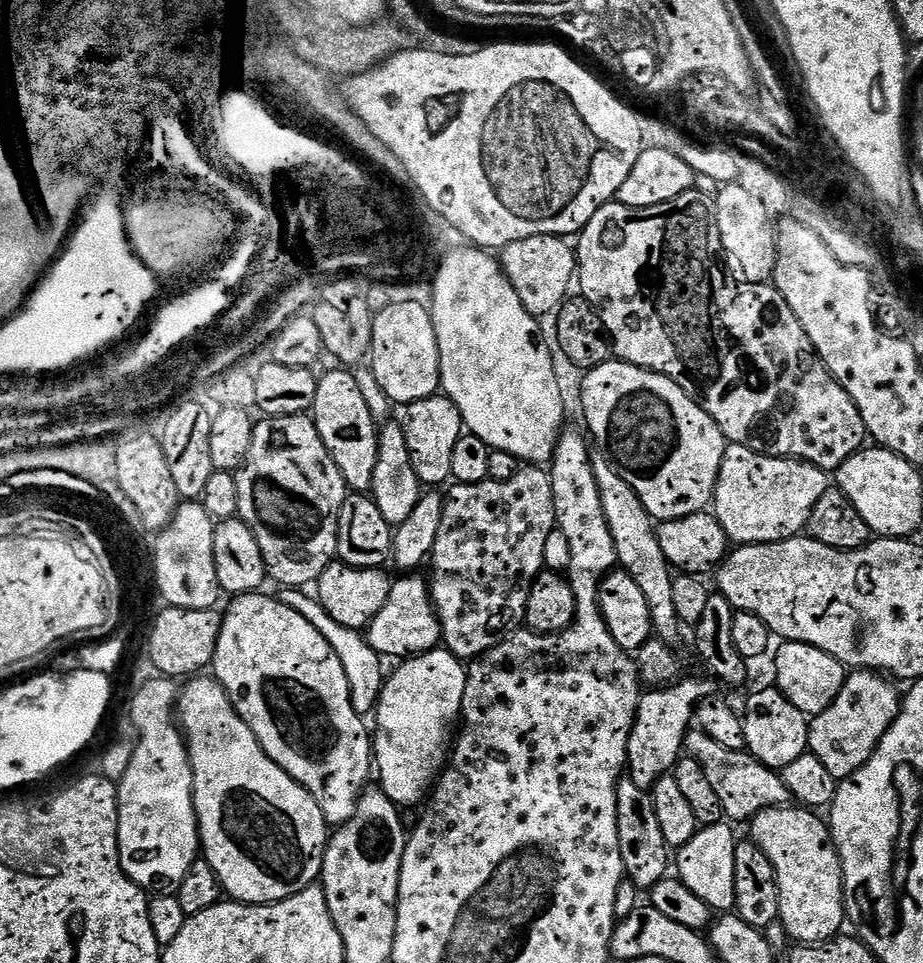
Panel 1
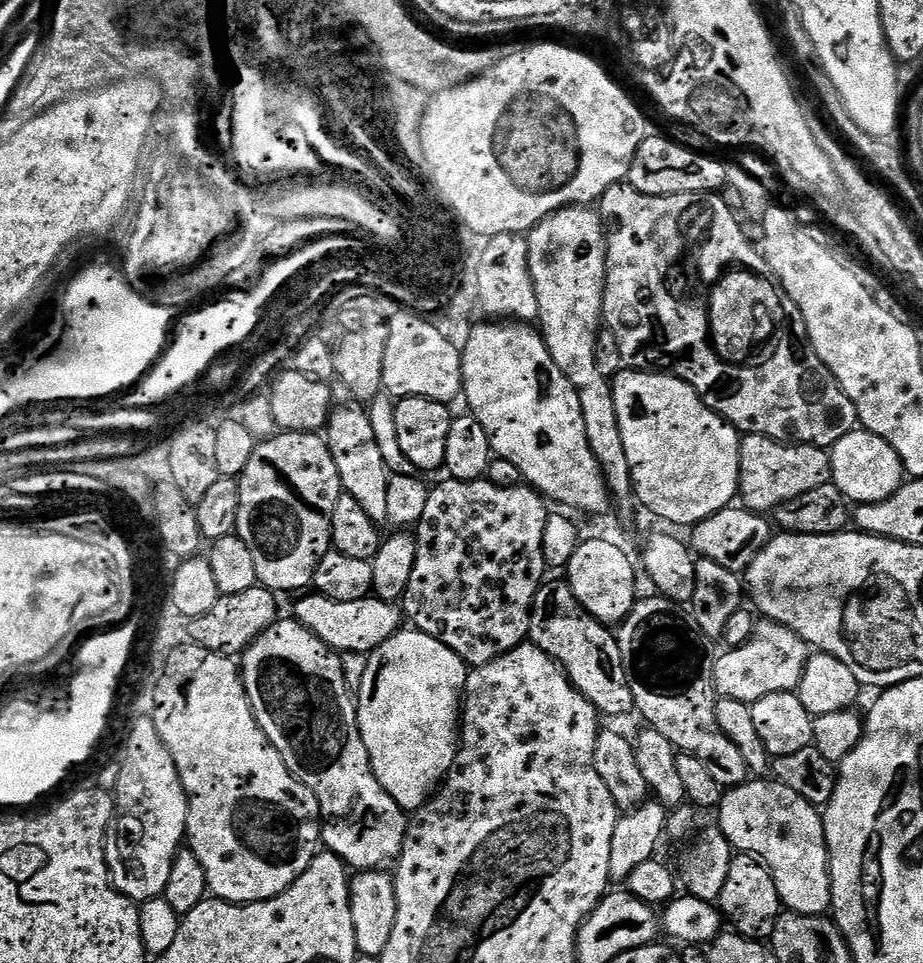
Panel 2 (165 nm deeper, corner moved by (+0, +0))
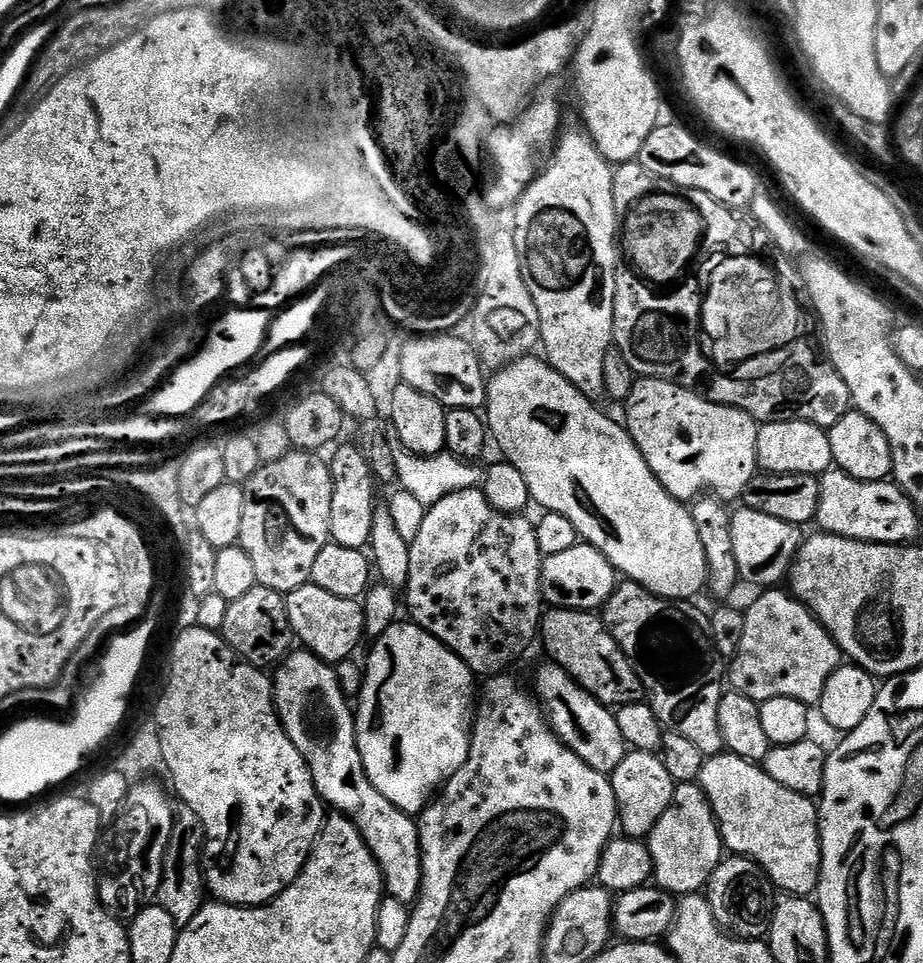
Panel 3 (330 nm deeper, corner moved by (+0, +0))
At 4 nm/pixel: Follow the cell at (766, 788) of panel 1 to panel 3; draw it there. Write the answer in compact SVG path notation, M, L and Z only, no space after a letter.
M620 582L617 583L612 597L604 604L602 619L604 625L608 627L608 633L616 639L618 646L624 651L626 658L634 666L634 670L640 679L641 689L646 693L646 703L652 707L660 723L664 725L667 731L680 734L685 737L687 741L694 742L707 758L709 756L718 756L721 752L725 751L724 739L722 738L722 726L718 726L718 706L722 702L726 691L726 657L712 644L712 622L709 613L707 611L704 613L702 609L695 608L694 605L695 603L687 600L665 600L664 597L656 596L653 592L646 590L640 584Z

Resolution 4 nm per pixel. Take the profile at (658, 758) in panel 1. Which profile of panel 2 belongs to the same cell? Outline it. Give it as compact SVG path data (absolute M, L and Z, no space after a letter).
M760 622L756 633L737 648L728 648L715 657L716 694L720 698L734 698L738 702L753 704L766 694L796 692L802 682L802 674L808 665L810 646L794 630L781 624Z

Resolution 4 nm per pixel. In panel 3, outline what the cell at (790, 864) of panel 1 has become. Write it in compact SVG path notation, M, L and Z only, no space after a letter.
M727 750L721 752L718 756L709 756L705 759L698 783L708 796L712 813L716 815L716 822L720 826L720 839L723 840L725 849L729 853L738 856L747 856L749 860L754 861L768 875L768 879L772 881L773 885L781 893L790 896L806 897L811 897L815 893L816 889L820 886L820 818L817 805L809 797L802 794L794 794L794 790L786 790L786 786L781 786L779 782L774 782L774 778L770 778L770 774L766 774L759 763L738 758Z

